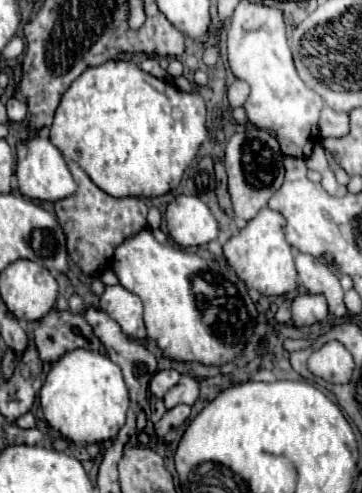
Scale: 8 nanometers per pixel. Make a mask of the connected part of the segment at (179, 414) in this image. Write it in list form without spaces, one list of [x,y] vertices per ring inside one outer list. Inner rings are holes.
[[[177,405],[173,407],[171,411],[167,411],[161,421],[157,423],[157,433],[165,433],[169,429],[177,429],[181,427],[187,419],[189,419],[189,413],[191,413],[191,407],[189,405]]]

